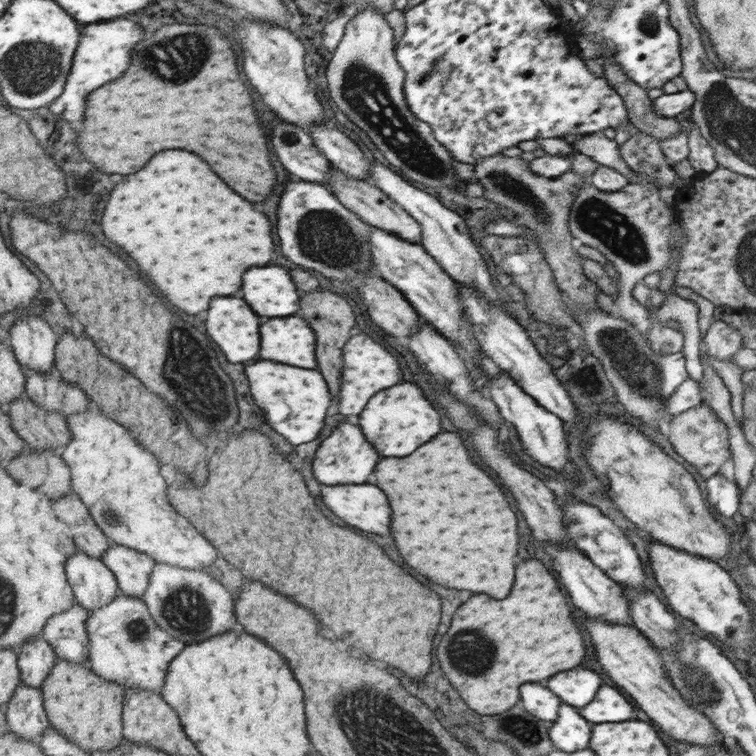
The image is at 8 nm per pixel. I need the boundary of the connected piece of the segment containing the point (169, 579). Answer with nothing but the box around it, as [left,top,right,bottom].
[144,563,236,644]

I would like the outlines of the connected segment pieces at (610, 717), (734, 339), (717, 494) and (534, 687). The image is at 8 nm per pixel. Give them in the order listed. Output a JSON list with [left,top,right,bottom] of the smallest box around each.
[[584,686,634,724],[703,320,744,362],[706,473,741,517],[522,684,562,723]]

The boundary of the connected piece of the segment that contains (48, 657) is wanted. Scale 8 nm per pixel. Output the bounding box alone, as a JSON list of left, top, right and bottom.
[19,634,59,689]

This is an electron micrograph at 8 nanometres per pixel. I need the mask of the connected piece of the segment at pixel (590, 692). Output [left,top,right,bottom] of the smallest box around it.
[546,668,602,708]

